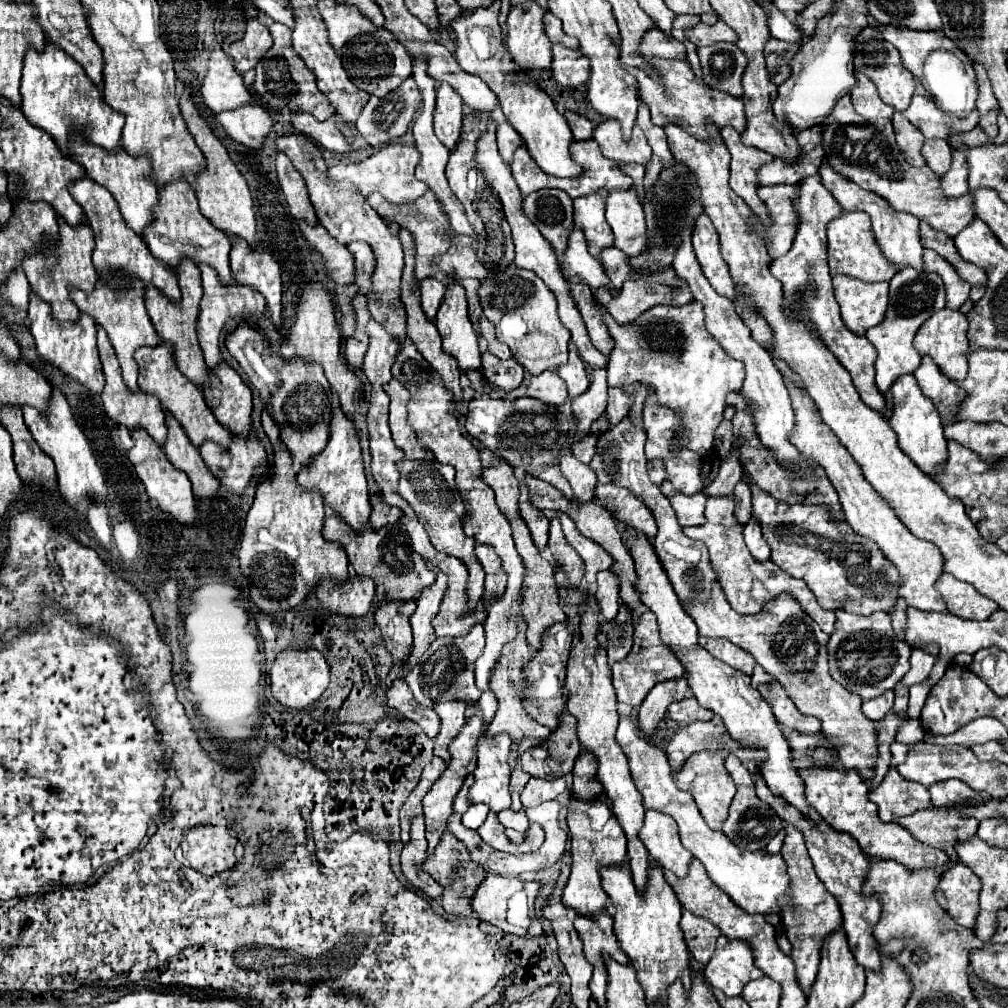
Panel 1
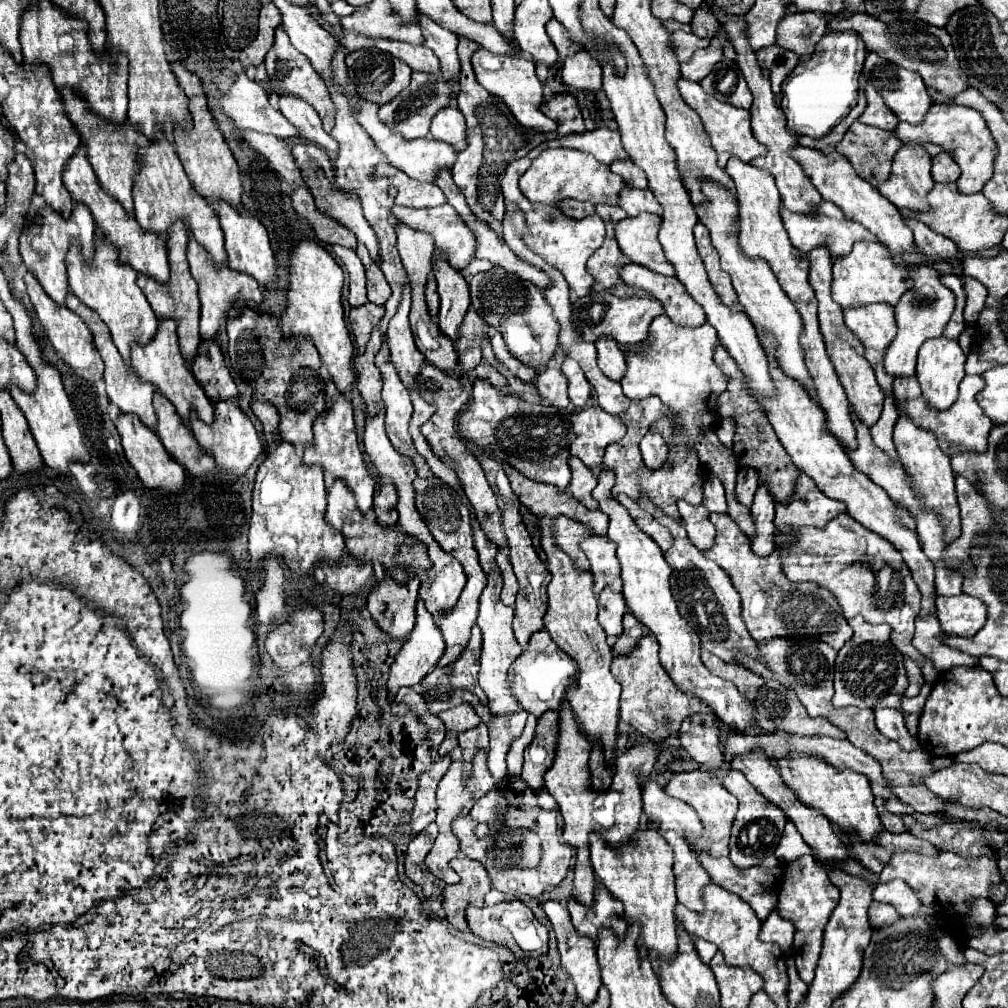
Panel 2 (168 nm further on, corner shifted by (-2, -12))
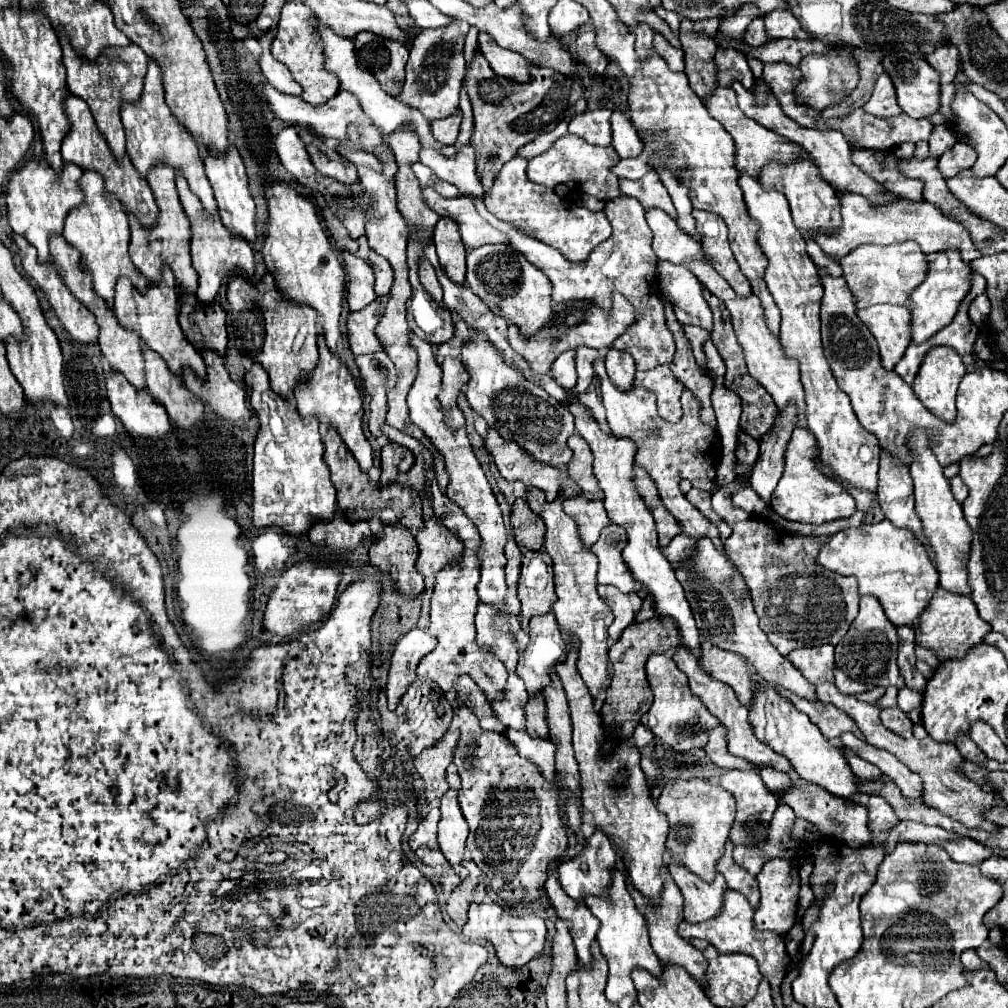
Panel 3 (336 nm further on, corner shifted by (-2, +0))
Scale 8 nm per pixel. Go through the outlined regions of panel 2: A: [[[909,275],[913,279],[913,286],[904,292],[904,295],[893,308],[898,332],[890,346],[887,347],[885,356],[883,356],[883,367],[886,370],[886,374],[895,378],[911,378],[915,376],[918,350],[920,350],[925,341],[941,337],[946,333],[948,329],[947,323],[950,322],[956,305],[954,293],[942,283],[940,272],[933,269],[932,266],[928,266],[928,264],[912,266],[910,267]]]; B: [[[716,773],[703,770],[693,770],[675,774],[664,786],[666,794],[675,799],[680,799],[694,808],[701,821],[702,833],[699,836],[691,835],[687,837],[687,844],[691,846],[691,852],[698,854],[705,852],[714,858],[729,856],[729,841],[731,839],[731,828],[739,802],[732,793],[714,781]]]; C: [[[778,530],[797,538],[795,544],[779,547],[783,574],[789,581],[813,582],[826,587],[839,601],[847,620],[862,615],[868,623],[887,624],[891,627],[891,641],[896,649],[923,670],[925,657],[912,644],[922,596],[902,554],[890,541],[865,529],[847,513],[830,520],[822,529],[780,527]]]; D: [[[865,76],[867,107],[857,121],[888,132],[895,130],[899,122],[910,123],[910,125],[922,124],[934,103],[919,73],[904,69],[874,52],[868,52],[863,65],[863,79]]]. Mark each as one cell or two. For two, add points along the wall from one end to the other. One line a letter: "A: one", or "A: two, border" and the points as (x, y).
A: one
B: one
C: one
D: two, border (866, 83), (870, 83), (876, 89), (899, 121)

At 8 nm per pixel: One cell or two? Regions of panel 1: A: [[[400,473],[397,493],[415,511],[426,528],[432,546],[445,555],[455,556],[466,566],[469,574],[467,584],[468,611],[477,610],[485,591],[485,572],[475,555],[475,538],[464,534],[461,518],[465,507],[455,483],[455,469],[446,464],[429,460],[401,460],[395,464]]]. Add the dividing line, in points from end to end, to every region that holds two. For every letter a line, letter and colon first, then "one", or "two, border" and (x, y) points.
A: one

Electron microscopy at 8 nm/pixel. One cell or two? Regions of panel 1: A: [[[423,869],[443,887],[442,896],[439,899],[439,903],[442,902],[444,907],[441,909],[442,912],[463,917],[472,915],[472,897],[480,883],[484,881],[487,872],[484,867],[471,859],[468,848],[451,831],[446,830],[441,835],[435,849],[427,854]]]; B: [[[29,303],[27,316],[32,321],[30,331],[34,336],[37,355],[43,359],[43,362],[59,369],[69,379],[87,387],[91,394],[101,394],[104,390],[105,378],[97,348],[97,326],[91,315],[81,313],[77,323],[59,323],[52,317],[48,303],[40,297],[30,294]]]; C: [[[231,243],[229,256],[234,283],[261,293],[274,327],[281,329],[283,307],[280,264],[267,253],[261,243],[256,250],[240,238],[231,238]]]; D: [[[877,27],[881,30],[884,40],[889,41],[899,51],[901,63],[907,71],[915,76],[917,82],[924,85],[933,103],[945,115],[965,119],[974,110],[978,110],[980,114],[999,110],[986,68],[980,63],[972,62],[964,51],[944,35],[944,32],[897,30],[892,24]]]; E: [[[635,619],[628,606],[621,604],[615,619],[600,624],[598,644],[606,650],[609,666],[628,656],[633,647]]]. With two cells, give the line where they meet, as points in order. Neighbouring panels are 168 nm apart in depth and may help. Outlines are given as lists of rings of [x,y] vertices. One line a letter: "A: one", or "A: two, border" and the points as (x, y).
A: one
B: one
C: one
D: two, border (973, 62), (972, 67), (977, 86), (977, 109)
E: one

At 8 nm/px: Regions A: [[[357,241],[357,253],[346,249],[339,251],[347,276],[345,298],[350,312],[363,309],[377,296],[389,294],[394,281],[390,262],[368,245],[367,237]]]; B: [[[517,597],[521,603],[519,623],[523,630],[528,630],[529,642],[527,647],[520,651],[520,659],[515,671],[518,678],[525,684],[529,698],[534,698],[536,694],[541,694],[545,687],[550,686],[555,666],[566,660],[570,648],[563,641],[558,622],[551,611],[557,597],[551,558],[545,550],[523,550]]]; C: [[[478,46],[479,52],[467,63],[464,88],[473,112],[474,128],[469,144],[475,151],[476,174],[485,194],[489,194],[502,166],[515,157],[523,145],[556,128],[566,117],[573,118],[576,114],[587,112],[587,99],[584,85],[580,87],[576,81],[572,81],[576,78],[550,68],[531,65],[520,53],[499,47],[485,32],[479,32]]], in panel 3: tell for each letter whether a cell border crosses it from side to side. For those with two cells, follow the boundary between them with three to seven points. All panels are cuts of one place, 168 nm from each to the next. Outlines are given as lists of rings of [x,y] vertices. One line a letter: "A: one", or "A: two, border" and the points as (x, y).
A: two, border (354, 254), (363, 258), (371, 267), (374, 277), (373, 291), (377, 295)
B: two, border (550, 610), (541, 615), (536, 615), (528, 623), (528, 629)
C: two, border (479, 52), (495, 74), (505, 76), (518, 83), (525, 83), (530, 80), (531, 65)

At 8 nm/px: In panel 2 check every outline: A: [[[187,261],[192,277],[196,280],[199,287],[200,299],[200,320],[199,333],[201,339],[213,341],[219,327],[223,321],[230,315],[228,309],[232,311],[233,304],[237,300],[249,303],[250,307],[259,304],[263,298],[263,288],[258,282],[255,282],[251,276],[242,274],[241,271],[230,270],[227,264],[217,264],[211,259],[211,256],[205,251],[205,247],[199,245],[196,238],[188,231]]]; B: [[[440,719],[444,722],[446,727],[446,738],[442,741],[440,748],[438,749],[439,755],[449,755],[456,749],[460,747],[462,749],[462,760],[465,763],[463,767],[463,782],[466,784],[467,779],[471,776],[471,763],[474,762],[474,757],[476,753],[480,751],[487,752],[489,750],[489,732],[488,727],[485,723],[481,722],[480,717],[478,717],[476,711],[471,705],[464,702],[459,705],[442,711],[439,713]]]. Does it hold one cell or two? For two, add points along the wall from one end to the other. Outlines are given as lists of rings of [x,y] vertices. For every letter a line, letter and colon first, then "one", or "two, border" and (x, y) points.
A: one
B: two, border (480, 721), (476, 726), (464, 730), (457, 737), (458, 745)

